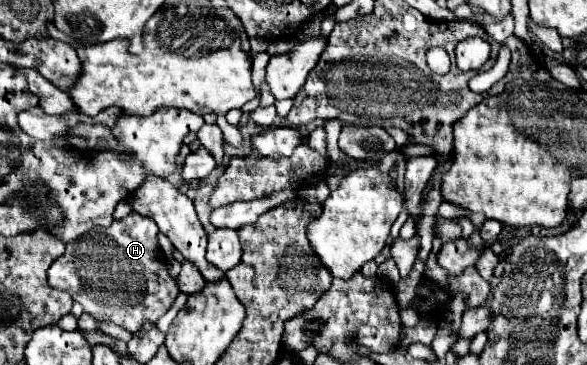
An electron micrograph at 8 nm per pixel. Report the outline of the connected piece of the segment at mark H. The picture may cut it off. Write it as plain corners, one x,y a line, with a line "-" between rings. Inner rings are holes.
135,211
121,221
113,221
111,233
91,231
79,241
67,243
67,251
63,253
63,257
53,261
53,265
49,267
49,285
53,289
71,293
73,299
79,301
93,319
111,319
127,331
135,333
145,321
155,323
161,315
165,315
179,295
175,279
167,273
167,259
159,249
157,233
159,229
155,221
151,221
149,217
141,217

